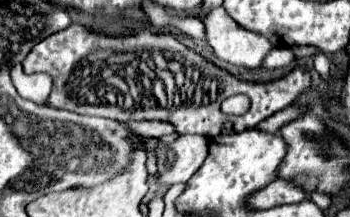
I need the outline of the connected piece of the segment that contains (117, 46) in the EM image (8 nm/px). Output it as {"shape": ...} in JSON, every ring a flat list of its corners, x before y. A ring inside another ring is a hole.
{"shape":[[70,25,68,29,58,31,34,45,32,53,28,53,22,65,26,73,46,71,52,75,54,85,48,103,56,109,84,115,84,105,90,105,90,115,120,117,122,123,166,119,174,125,176,133,198,133,210,139,218,137,222,125,232,119,220,111,220,103,230,95,246,93,250,97,252,107,248,111,248,127,256,127,266,117,292,105,302,91,310,89,310,73,304,65,294,67,282,79,248,83,194,53,174,35,160,35,152,33,150,29,140,29,138,33,126,37,110,37,88,31,84,25],[94,97,102,97,102,103,118,103,118,97,120,103,158,103,158,109,156,105,106,105,102,109,102,105,92,105]]}

